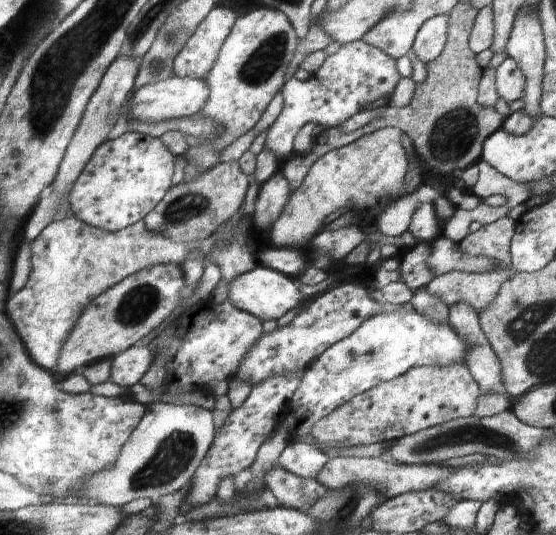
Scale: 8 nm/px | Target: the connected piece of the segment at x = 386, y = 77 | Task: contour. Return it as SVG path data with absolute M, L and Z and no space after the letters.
M361 39L342 44L337 53L326 56L321 67L310 74L307 81L292 75L286 80L282 91L283 109L267 131L265 149L271 151L277 159L289 157L288 154L293 151L293 139L303 125L315 123L317 130L342 126L369 103L392 93L401 79L395 61L386 52Z

